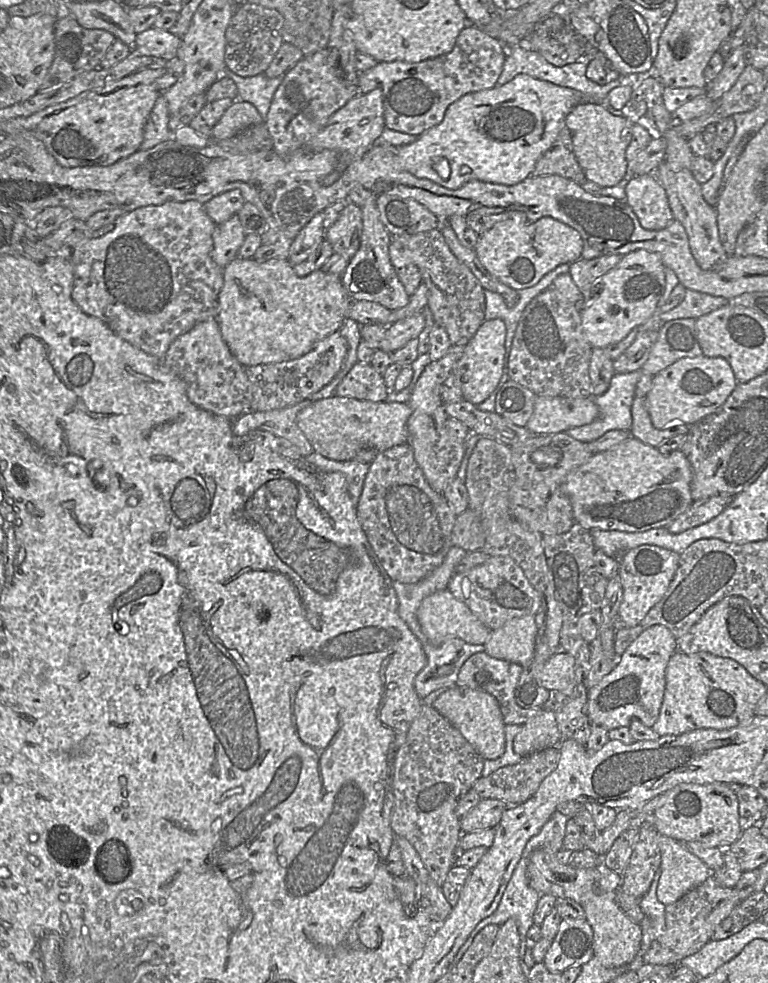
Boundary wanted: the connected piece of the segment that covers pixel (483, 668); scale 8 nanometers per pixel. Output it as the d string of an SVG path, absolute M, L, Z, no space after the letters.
M478 652L469 657L461 667L456 686L479 690L492 695L499 703L505 725L524 725L545 710L545 707L523 709L516 705L514 690L523 671L523 666L513 662L496 659L485 652Z

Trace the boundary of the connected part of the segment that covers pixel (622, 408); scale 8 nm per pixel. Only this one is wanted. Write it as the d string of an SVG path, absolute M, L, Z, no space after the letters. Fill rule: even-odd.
M641 369L626 374L615 373L609 388L603 394L593 396L599 409L598 417L589 424L564 432L576 440L589 443L611 430L630 431L631 405L637 383L643 374Z

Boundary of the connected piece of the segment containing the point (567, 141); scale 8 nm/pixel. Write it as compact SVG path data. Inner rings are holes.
M565 126L551 146L541 155L532 171L532 176L557 175L582 186L585 173L579 165L572 144L570 130Z

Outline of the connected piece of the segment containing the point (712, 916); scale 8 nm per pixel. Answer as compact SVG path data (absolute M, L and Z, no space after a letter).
M710 876L701 885L685 894L675 903L666 906L665 919L666 926L664 933L659 936L644 955L645 964L677 966L682 959L697 953L711 937L717 926L726 919L735 907L740 903L740 899L736 894L736 888L728 888L721 886L714 876Z

